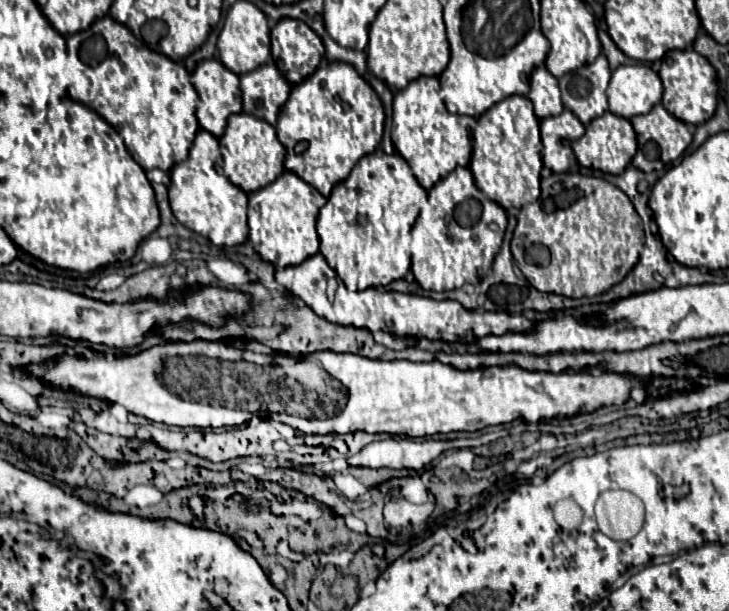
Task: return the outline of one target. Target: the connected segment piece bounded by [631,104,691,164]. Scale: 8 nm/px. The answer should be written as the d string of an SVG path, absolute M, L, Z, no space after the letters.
M661 104L653 106L653 110L645 116L635 116L631 124L637 132L639 148L655 142L659 146L659 158L665 164L677 160L691 144L691 132L687 126L673 118Z

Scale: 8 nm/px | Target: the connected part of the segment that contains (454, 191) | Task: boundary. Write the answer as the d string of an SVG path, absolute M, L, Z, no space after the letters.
M377 150L377 152L373 152L373 154L369 154L369 156L365 156L365 158L361 158L361 164L359 164L359 162L357 162L357 166L355 166L355 168L353 168L353 170L351 170L351 174L349 174L349 176L348 176L348 178L347 178L347 180L345 180L345 182L341 182L341 184L337 184L337 186L335 186L335 188L333 188L333 192L331 192L331 194L330 194L330 196L329 196L329 198L328 198L328 200L327 200L327 203L326 203L326 204L325 204L325 205L324 205L324 206L323 206L323 207L322 207L322 208L321 208L321 209L320 209L320 211L319 211L319 218L317 218L317 234L319 234L319 240L320 240L320 246L319 246L319 251L320 251L320 252L321 252L321 254L323 254L323 256L325 256L325 258L327 258L327 262L329 262L329 266L333 266L333 270L335 270L335 272L337 272L337 274L339 274L339 276L343 276L343 274L345 274L345 276L343 276L343 278L345 278L345 280L343 280L343 283L344 283L344 284L345 284L345 286L346 286L346 288L347 288L347 289L348 289L348 290L349 290L349 291L357 291L357 290L365 290L365 288L371 288L371 286L387 286L387 284L391 284L391 282L393 282L393 280L399 280L399 279L405 279L405 276L406 276L406 275L407 275L407 273L408 273L408 272L409 272L409 273L412 273L412 275L413 275L413 276L414 276L414 280L415 280L415 274L413 274L413 272L411 272L411 240L413 240L413 236L411 236L411 230L413 230L413 222L417 222L417 216L423 216L423 220L425 220L425 218L427 218L427 214L431 214L431 216L441 216L441 218L443 218L443 216L452 216L452 214L453 214L453 213L454 213L454 210L455 210L455 208L456 208L456 206L457 206L457 205L459 205L459 204L460 204L460 203L462 203L462 202L463 202L463 201L465 201L465 200L463 200L463 198L467 198L467 196L469 196L469 192L473 192L473 194L475 194L475 192L481 192L481 191L480 191L480 190L479 190L479 189L478 189L478 188L477 188L477 186L476 186L476 183L475 183L475 180L474 180L474 177L473 177L473 174L472 174L472 172L471 172L471 170L470 170L470 168L469 168L469 167L467 167L467 166L465 166L465 167L460 167L460 166L459 166L459 167L457 167L457 168L456 168L456 169L455 169L455 170L454 170L454 171L452 171L452 172L451 172L451 173L450 173L450 174L449 174L449 175L448 175L448 176L447 176L447 177L445 177L445 178L443 178L443 179L441 179L441 180L439 180L439 182L437 182L437 183L436 183L436 185L434 185L434 186L433 186L433 188L431 188L431 189L429 189L429 190L423 190L423 188L421 188L421 186L419 186L419 182L417 182L417 180L415 180L415 176L413 176L413 172L411 172L411 168L409 168L409 164L407 164L407 162L405 162L405 160L403 160L403 158L401 158L401 156L395 156L395 154L391 154L391 156L389 156L389 154L385 154L385 152L383 152L383 150Z

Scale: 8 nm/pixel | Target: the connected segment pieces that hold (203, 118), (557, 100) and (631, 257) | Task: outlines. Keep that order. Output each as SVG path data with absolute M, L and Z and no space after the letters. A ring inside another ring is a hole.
M203 60L197 64L191 82L199 94L199 102L197 102L197 110L195 116L201 124L203 130L211 132L213 136L221 136L225 132L225 124L227 118L231 114L239 114L241 112L241 88L239 88L239 76L235 72L231 72L229 68L225 68L219 60Z
M539 66L531 76L529 100L535 106L535 116L537 118L557 116L563 110L557 78L553 74L549 74L549 70L545 70L545 66Z
M551 174L541 180L549 186L541 200L520 209L517 228L511 240L513 258L539 292L553 292L567 298L597 296L621 282L637 264L643 248L643 224L629 198L603 178L583 174ZM541 242L551 252L551 266L525 268L523 252L527 246Z

